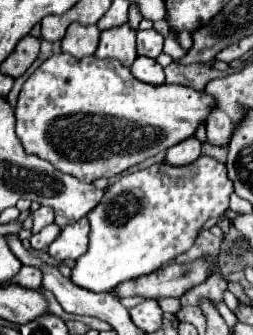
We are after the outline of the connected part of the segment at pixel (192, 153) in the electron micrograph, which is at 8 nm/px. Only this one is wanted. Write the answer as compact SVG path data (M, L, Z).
M190 136L188 140L182 140L176 146L168 148L166 160L170 164L174 164L174 166L178 166L178 164L190 164L190 162L194 162L200 156L200 148L202 148L200 140L196 136Z

